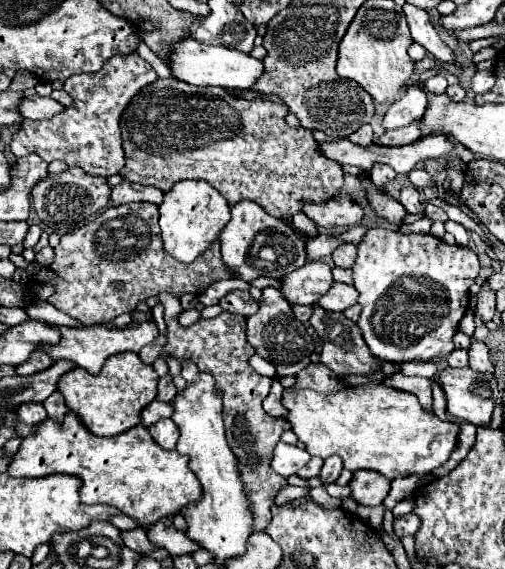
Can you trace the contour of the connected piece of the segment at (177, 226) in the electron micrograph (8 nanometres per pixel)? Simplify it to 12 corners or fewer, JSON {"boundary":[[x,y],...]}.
{"boundary":[[207,181],[163,193],[165,251],[191,263],[227,225],[225,197]]}

